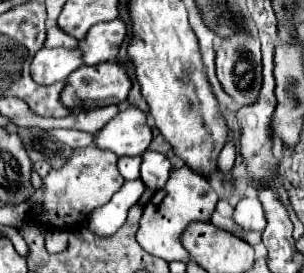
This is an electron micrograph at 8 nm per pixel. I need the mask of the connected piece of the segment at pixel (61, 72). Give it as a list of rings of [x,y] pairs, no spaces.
[[[43,47],[33,57],[31,75],[41,85],[53,85],[57,81],[65,81],[81,65],[83,65],[83,57],[81,57],[79,47],[75,47],[75,49]]]

